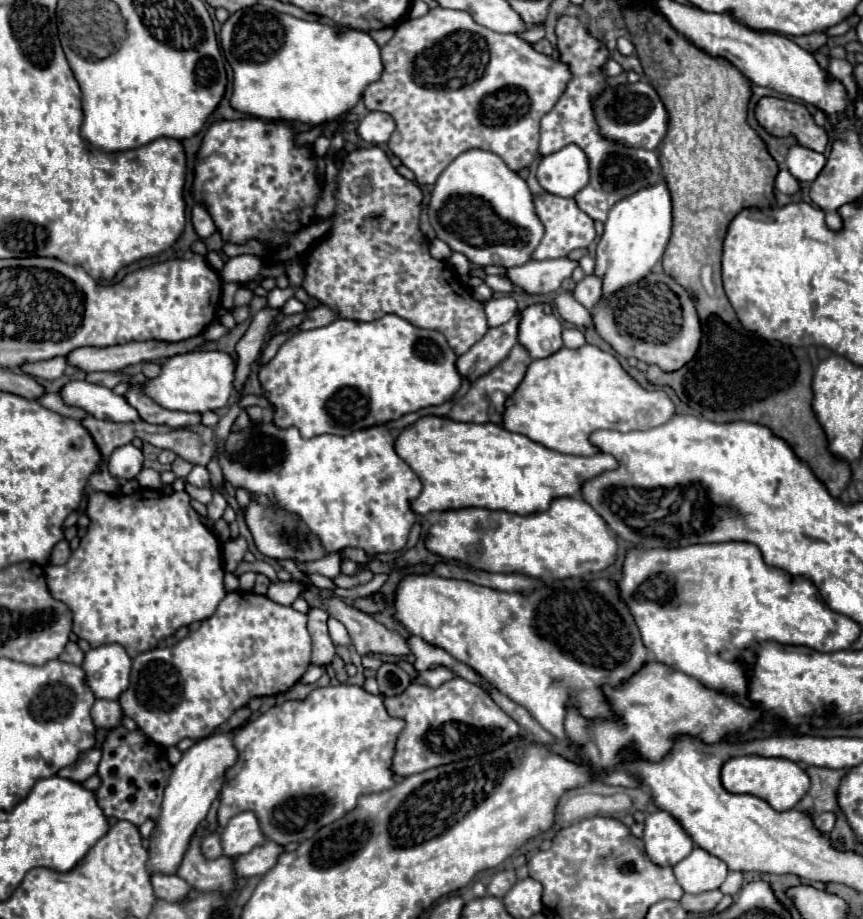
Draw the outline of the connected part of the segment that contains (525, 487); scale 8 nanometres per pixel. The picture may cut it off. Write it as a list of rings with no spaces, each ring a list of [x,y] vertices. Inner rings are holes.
[[[422,416],[402,428],[394,448],[422,482],[420,496],[410,502],[416,514],[458,508],[488,508],[512,514],[542,512],[554,498],[576,496],[582,482],[618,468],[610,454],[560,454],[498,424],[458,424],[440,416]]]

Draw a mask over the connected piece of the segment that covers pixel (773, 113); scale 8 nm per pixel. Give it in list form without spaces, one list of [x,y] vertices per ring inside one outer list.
[[[762,96],[754,108],[754,116],[770,136],[794,136],[798,144],[814,152],[826,152],[830,142],[828,130],[814,122],[814,116],[804,104],[778,100],[774,96]]]

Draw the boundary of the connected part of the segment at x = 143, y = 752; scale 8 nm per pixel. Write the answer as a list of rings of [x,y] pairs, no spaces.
[[[124,726],[112,728],[102,744],[102,760],[98,764],[100,788],[94,790],[98,806],[108,818],[126,820],[134,826],[142,826],[146,820],[158,822],[162,792],[170,780],[172,764],[166,750],[152,742],[140,728],[126,730]]]

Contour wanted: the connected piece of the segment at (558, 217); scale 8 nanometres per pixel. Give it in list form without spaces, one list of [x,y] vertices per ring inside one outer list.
[[[546,194],[546,196],[534,196],[534,204],[536,204],[536,212],[538,212],[540,220],[546,226],[546,234],[544,234],[540,246],[536,248],[534,256],[532,256],[534,260],[564,258],[564,256],[568,256],[570,250],[586,248],[596,238],[594,220],[576,206],[574,198],[560,198],[560,196]]]

